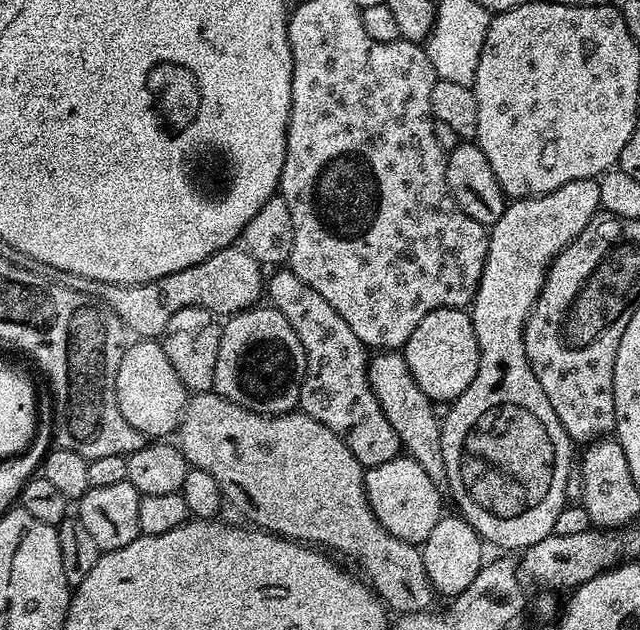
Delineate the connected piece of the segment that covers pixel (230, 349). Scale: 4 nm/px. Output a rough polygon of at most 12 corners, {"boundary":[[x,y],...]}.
{"boundary":[[276,307],[223,320],[216,394],[297,410],[307,368]]}

